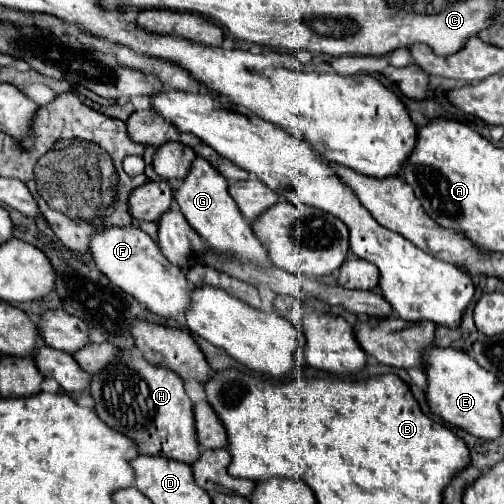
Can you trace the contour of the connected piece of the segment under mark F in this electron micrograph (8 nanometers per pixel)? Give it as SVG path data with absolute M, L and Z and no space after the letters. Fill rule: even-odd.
M136 224L96 232L90 240L90 252L98 270L114 280L118 288L130 292L150 312L162 316L164 320L178 320L188 312L192 286L186 274L178 266L170 264L160 252L158 244Z

